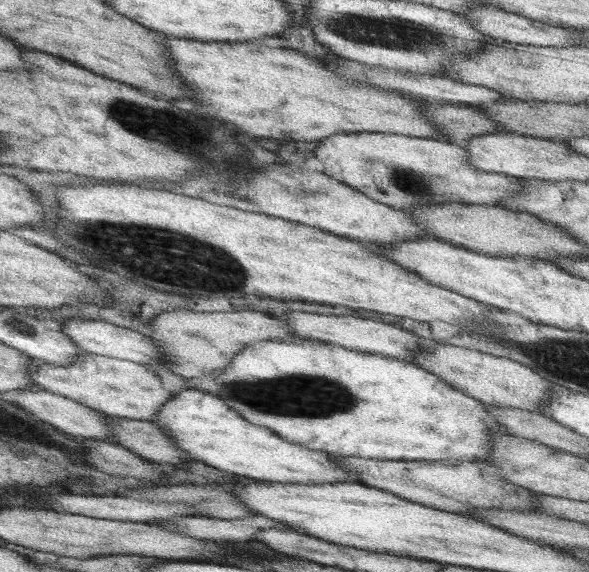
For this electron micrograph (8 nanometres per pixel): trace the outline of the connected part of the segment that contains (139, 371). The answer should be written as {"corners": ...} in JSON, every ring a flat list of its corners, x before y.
{"corners":[[92,353,77,358,69,366,33,360,29,371,33,383,40,389,71,398,111,417,153,421,159,414,159,408,174,396,173,392,163,388,156,370,147,369,138,362]]}

